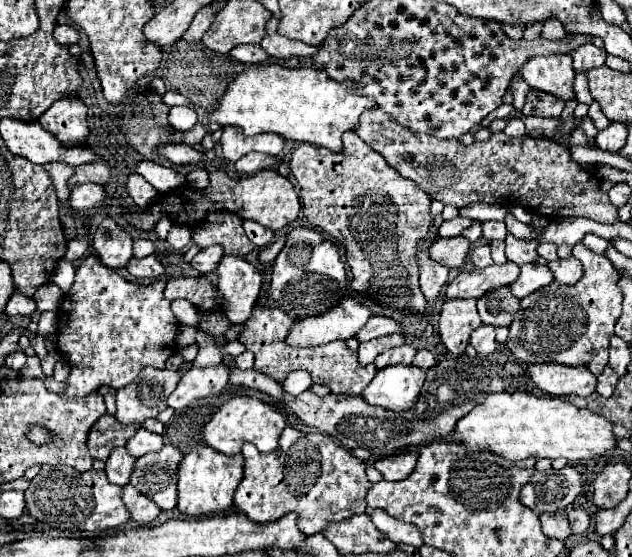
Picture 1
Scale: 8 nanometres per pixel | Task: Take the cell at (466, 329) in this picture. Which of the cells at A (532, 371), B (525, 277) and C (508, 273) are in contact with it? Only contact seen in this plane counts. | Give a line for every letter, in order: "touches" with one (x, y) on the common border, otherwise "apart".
A: apart
B: apart
C: touches (461, 298)

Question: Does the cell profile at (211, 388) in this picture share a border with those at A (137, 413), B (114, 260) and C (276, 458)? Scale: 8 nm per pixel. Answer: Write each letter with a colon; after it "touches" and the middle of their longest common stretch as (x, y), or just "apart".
A: touches (173, 390)
B: apart
C: apart

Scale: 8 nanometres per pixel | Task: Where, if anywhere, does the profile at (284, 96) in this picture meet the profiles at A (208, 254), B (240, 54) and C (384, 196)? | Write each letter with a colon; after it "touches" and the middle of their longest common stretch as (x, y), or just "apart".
A: apart
B: touches (259, 64)
C: touches (327, 148)

